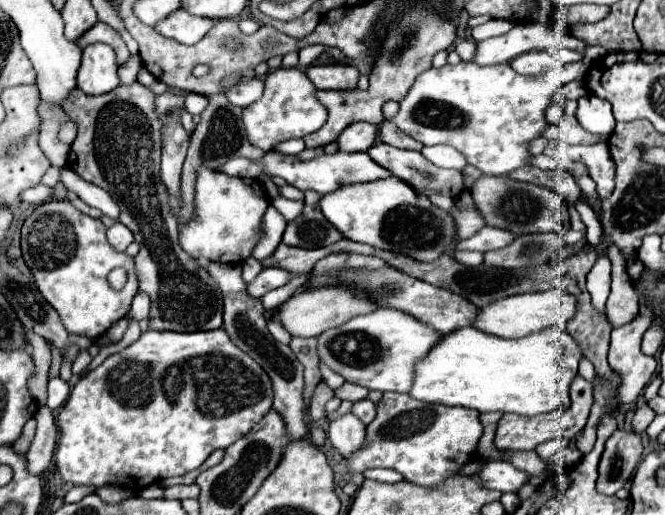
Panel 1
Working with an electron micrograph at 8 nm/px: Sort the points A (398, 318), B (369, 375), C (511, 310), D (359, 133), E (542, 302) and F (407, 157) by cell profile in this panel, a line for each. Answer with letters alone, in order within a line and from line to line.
A B
C E
D
F

